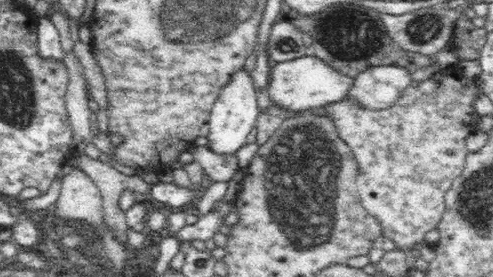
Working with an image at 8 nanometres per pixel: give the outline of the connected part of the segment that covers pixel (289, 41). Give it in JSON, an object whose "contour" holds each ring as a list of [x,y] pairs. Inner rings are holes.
{"contour":[[[280,17],[270,29],[266,52],[272,60],[285,62],[310,55],[305,45],[307,42],[303,32]]]}

